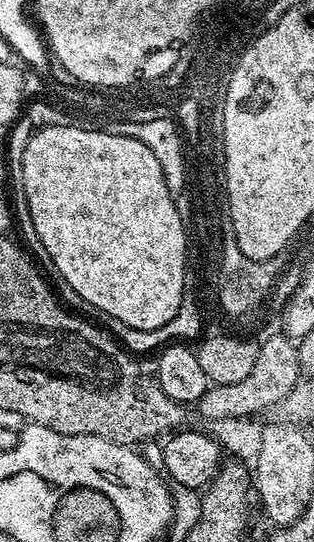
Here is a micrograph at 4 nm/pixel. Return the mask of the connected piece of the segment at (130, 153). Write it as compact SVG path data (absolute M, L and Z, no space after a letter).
M46 127L36 132L24 148L22 188L26 194L26 204L28 205L28 213L32 217L32 225L36 225L37 246L42 246L46 250L51 265L58 270L56 272L57 278L68 281L68 285L72 285L72 289L76 289L76 293L80 293L80 297L84 297L84 301L88 301L90 307L108 313L108 317L116 317L116 321L124 321L124 325L128 325L132 329L160 329L160 325L168 325L168 321L172 321L172 317L176 317L176 313L180 309L178 291L182 291L182 227L178 227L178 215L174 215L174 207L170 207L170 199L166 199L166 187L162 187L163 183L164 173L160 173L160 164L156 162L156 156L148 150L148 145L140 145L140 141L127 135L115 135L113 131L89 131L78 127Z

